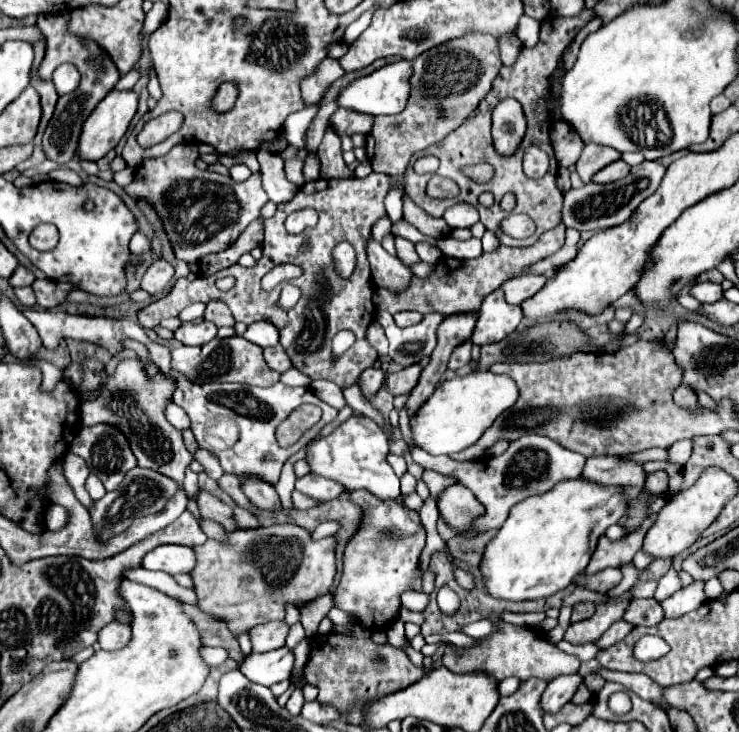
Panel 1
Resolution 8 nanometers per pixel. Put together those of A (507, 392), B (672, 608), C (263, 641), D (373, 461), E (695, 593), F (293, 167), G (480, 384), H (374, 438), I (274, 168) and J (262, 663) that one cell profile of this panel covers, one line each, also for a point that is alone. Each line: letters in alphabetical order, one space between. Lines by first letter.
A G
B E
C
D H
F
I
J

